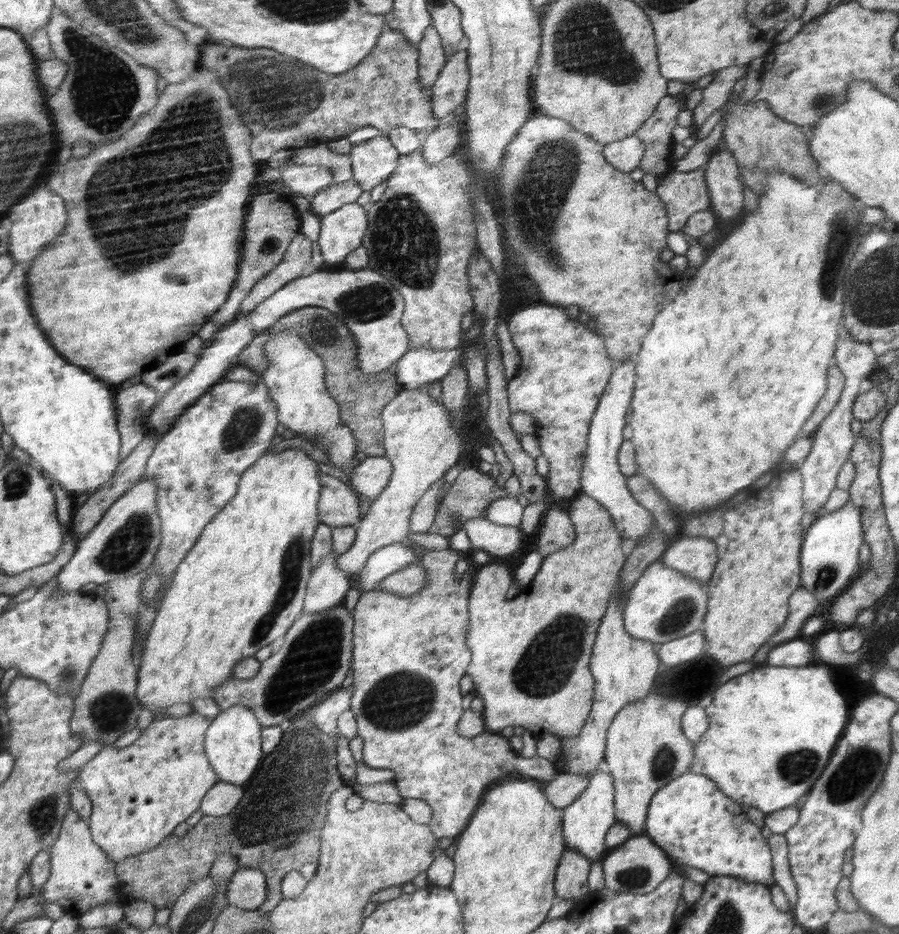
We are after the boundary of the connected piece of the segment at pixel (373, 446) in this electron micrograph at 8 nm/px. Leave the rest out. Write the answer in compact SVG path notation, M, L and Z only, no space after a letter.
M322 307L300 308L283 316L264 333L258 335L248 347L236 358L232 366L244 364L258 374L262 374L268 366L267 357L263 346L267 340L276 333L295 330L312 346L326 366L327 393L338 403L339 417L343 425L351 430L356 439L357 452L364 452L368 457L382 457L386 453L386 444L383 438L382 414L383 409L402 389L397 381L397 368L392 365L379 373L356 372L360 370L357 361L357 344L351 330L345 322L338 318L332 311Z

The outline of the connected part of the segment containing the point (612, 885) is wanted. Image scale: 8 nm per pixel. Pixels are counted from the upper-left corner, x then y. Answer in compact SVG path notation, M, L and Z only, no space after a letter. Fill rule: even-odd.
M646 834L631 836L602 858L605 889L628 894L652 892L672 872L673 863L668 854L652 842Z

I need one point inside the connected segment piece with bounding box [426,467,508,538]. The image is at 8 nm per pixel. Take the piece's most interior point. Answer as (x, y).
(466, 499)

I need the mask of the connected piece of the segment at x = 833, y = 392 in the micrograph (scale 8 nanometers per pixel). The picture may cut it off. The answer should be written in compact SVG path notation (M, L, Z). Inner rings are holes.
M831 365L827 370L827 389L819 403L814 407L810 417L800 428L797 438L808 437L816 430L816 427L832 412L839 401L842 389L845 385L845 376L836 365Z

